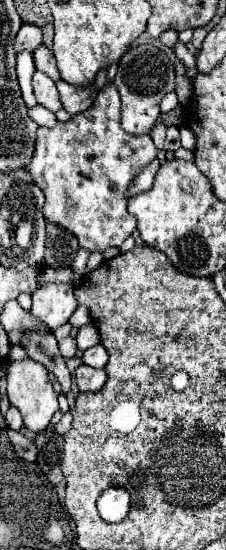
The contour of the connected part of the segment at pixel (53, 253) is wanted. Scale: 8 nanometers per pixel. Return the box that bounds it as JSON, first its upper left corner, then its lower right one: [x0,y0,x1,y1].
[44,223,78,269]

